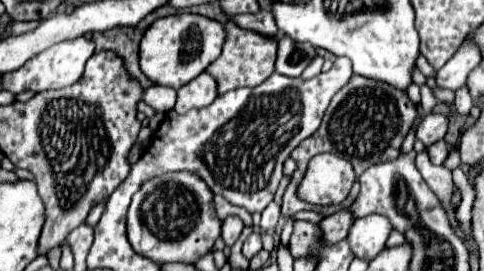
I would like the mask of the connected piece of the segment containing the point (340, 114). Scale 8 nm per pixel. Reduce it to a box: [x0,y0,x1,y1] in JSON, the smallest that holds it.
[282,75,418,217]

